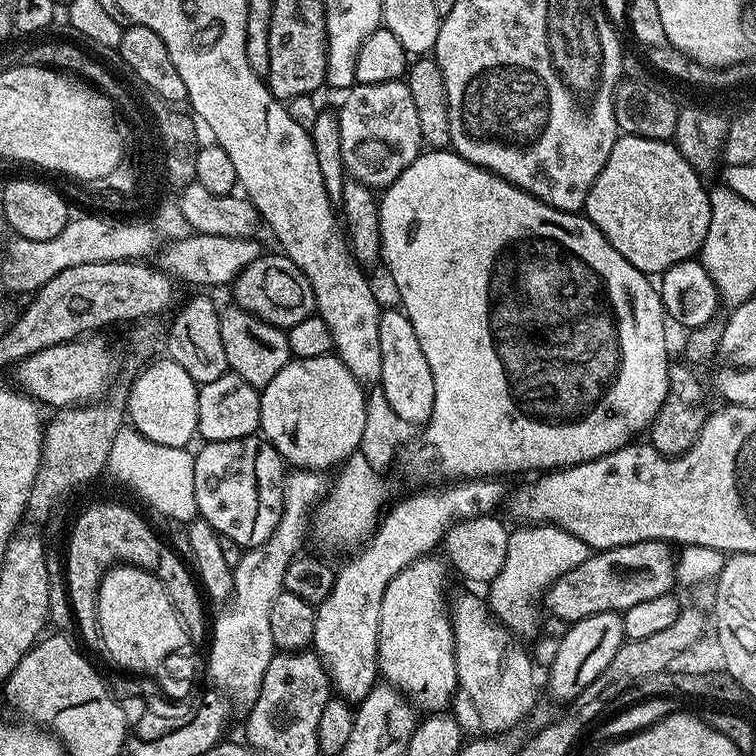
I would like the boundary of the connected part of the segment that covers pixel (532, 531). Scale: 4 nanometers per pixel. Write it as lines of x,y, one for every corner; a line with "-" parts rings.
532,522
527,526
529,528
513,527
509,531
506,562
501,573
487,585
486,603
491,608
493,616
509,632
517,637
525,636
528,642
532,642
541,631
540,616
536,613
537,601
555,580
562,578
562,574
574,570
574,566
582,566
590,550
586,542
582,542
582,538
574,538
574,534
562,530
556,524

